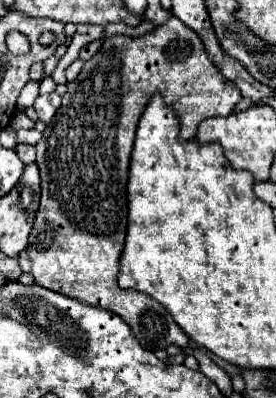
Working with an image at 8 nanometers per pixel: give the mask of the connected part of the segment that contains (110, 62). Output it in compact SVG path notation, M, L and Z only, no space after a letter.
M174 16L164 26L158 26L156 30L140 38L120 34L106 38L100 52L84 64L78 78L68 82L68 90L62 96L62 106L58 108L54 120L42 132L42 140L36 144L36 164L42 178L42 200L34 228L30 232L28 248L26 252L22 252L22 256L18 256L22 272L30 272L36 284L62 296L80 300L88 306L106 308L118 314L132 328L142 348L152 352L164 350L170 344L186 348L188 336L164 310L162 304L154 302L144 292L122 290L116 278L128 226L126 184L130 170L130 154L138 120L154 94L160 94L162 100L170 108L174 108L180 120L178 140L192 140L202 120L228 116L236 102L242 98L238 88L218 72L214 62L208 60L198 34Z

